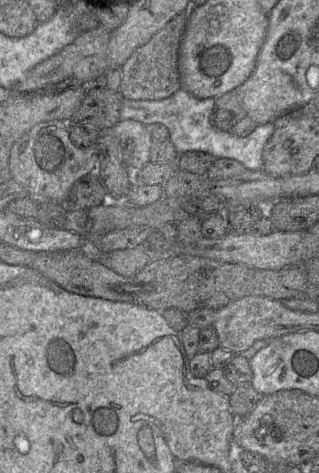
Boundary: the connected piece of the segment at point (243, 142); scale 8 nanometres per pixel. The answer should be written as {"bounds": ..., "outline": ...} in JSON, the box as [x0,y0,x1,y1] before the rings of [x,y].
{"bounds":[120,88,276,170],"outline":[[[184,88],[161,100],[129,100],[123,99],[120,110],[120,120],[136,120],[145,125],[163,124],[169,131],[169,139],[179,154],[187,151],[202,151],[209,153],[215,159],[227,158],[239,161],[247,170],[263,169],[263,149],[276,129],[273,122],[258,124],[254,131],[240,137],[233,132],[220,131],[210,122],[215,98],[197,98]]]}

